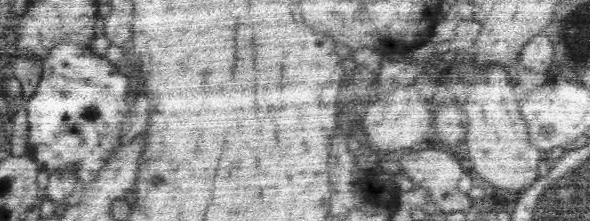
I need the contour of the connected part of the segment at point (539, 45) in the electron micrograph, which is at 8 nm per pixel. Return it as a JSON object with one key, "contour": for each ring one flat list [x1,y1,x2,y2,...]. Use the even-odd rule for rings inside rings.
{"contour":[[545,32,533,36,522,48,520,54,521,66,534,73,547,74,554,64,553,41]]}

